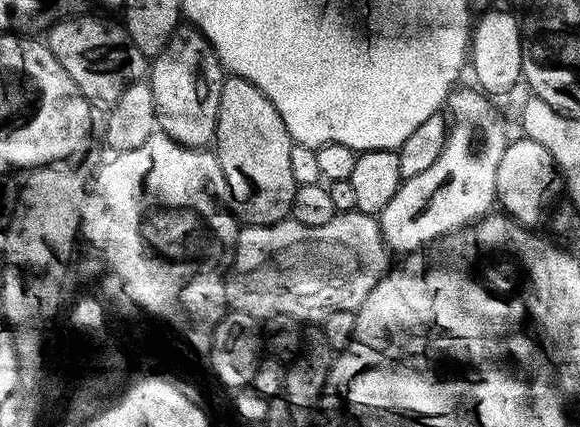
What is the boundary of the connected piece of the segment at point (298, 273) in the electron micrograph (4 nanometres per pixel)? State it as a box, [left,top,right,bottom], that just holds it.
[224,210,391,324]

